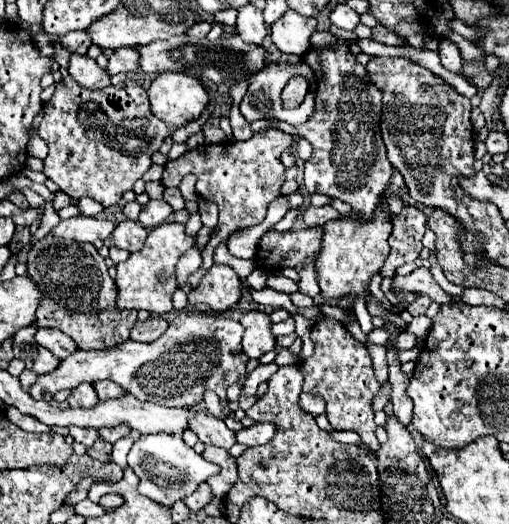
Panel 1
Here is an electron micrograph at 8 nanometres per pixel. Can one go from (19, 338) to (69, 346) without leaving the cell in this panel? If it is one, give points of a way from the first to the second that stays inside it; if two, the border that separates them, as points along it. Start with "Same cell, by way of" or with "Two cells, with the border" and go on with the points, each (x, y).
Two cells, with the border (36, 326), (36, 333), (34, 334), (34, 338), (37, 343)

